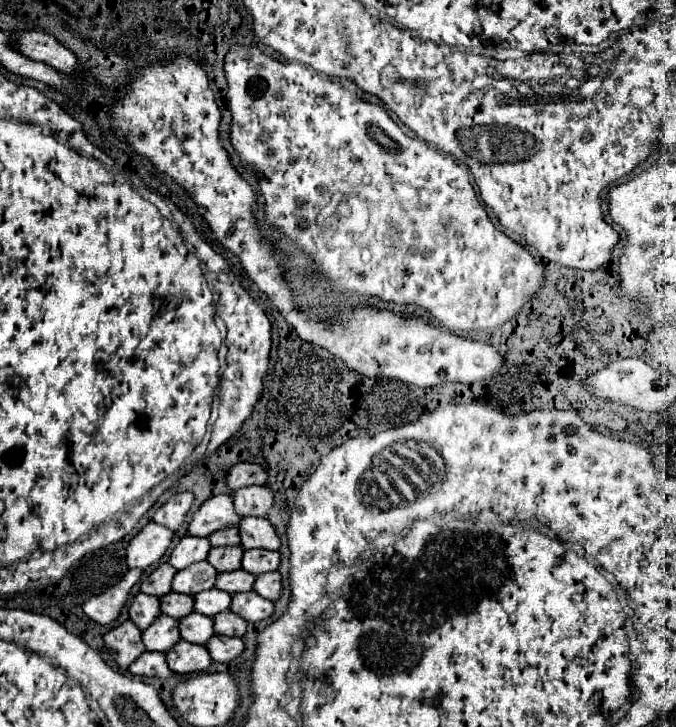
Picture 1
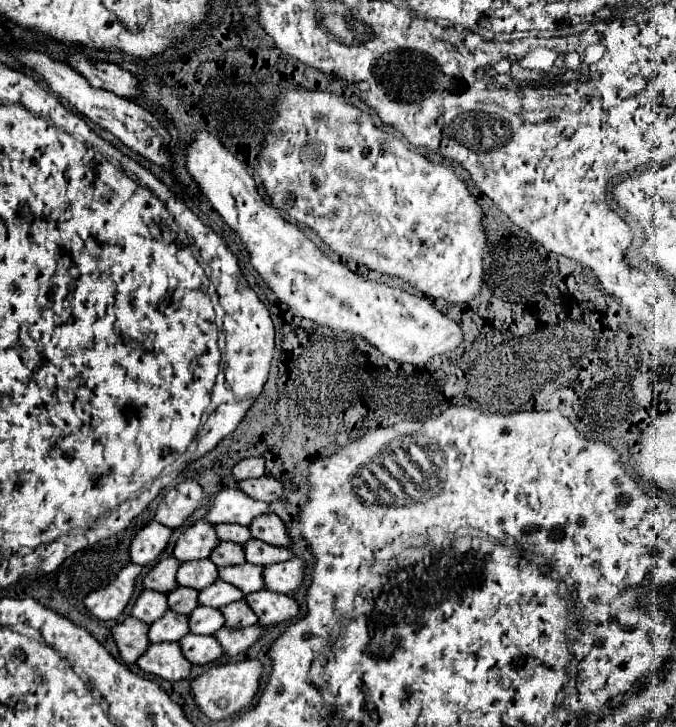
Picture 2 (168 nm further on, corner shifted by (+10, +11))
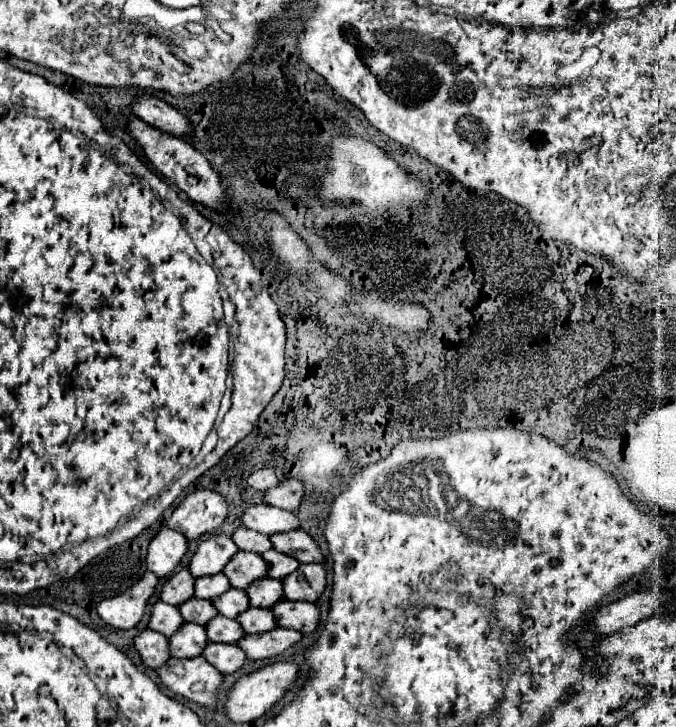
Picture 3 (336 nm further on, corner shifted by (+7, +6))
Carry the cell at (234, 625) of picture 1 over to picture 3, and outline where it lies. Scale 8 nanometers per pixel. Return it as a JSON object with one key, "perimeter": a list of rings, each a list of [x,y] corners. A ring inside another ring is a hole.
{"perimeter":[[[248,608],[238,616],[238,622],[242,624],[246,634],[260,634],[276,628],[276,618],[272,610],[264,610],[264,608]]]}

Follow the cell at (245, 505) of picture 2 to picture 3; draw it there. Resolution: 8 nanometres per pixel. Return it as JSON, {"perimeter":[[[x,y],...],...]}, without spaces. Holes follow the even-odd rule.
{"perimeter":[[[260,504],[260,506],[250,506],[244,512],[244,526],[256,532],[262,532],[266,536],[272,536],[278,532],[296,530],[292,526],[300,528],[300,520],[292,512],[286,512],[268,504]]]}

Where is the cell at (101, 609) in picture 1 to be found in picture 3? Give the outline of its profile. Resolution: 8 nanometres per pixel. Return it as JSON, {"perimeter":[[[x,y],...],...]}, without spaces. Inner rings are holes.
{"perimeter":[[[146,572],[142,576],[142,580],[138,580],[126,592],[122,592],[114,598],[102,600],[96,606],[100,618],[114,630],[132,630],[142,620],[144,608],[146,608],[150,596],[154,594],[156,584],[158,584],[158,578],[152,572]]]}

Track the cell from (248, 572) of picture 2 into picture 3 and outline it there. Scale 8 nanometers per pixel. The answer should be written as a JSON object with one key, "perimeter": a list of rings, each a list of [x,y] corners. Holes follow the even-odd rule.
{"perimeter":[[[262,578],[256,580],[248,590],[250,606],[254,608],[270,608],[276,602],[284,600],[284,590],[282,590],[282,580],[272,580],[272,578]]]}

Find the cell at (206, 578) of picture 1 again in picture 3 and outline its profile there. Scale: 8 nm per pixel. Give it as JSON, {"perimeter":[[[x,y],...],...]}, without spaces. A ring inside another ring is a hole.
{"perimeter":[[[216,574],[216,576],[202,576],[196,580],[196,598],[216,598],[220,594],[224,594],[226,590],[230,590],[230,582],[224,574]]]}

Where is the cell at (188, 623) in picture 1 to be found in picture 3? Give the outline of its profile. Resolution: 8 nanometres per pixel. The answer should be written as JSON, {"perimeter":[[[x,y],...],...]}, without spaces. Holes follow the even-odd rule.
{"perimeter":[[[216,616],[212,622],[206,626],[206,634],[210,642],[224,642],[224,644],[236,644],[240,638],[244,638],[244,630],[238,620],[230,620],[224,616]]]}

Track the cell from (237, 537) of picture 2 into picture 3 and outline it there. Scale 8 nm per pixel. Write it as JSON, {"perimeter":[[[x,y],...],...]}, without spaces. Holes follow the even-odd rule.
{"perimeter":[[[238,528],[232,534],[232,540],[236,542],[236,546],[240,550],[248,550],[248,552],[256,552],[256,554],[264,554],[266,550],[272,548],[272,542],[268,536],[254,532],[254,530],[248,530],[248,528]]]}

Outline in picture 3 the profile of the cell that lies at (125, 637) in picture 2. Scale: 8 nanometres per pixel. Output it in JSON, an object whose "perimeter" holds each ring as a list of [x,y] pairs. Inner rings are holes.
{"perimeter":[[[146,628],[134,638],[134,644],[142,656],[142,662],[148,668],[160,668],[170,660],[170,650],[168,650],[168,638],[164,638],[158,632],[152,632]]]}

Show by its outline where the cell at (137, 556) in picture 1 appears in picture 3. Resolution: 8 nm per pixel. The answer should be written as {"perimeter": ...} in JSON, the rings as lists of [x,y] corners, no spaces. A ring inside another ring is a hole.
{"perimeter":[[[162,528],[148,546],[148,556],[146,556],[148,570],[154,572],[158,578],[166,578],[182,562],[186,550],[188,550],[188,540],[180,532]]]}

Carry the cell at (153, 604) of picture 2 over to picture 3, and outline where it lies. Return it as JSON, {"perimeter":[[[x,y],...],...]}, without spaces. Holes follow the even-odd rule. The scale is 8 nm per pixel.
{"perimeter":[[[158,600],[154,604],[150,624],[148,624],[150,630],[156,630],[156,632],[164,634],[166,638],[170,638],[182,624],[184,624],[184,620],[182,620],[182,614],[176,606],[168,606],[162,600]]]}

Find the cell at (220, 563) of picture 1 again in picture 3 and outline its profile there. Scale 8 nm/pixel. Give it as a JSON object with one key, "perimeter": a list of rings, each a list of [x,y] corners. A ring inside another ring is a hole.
{"perimeter":[[[238,552],[228,566],[224,568],[224,574],[228,576],[230,584],[238,590],[246,590],[254,580],[260,580],[268,574],[268,566],[262,560],[260,554],[254,552]]]}

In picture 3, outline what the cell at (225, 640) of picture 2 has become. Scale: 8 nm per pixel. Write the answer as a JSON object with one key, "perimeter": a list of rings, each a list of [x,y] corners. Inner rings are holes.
{"perimeter":[[[274,628],[264,634],[250,634],[240,640],[240,648],[246,652],[250,660],[264,660],[282,654],[290,646],[302,640],[302,634],[292,628]]]}

